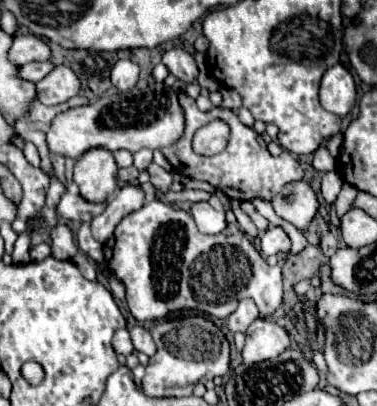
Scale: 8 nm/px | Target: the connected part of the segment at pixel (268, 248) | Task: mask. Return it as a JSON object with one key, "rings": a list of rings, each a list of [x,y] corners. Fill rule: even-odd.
{"rings":[[[269,228],[265,234],[261,234],[261,252],[263,254],[279,254],[279,252],[289,252],[291,242],[287,234],[281,228]]]}

